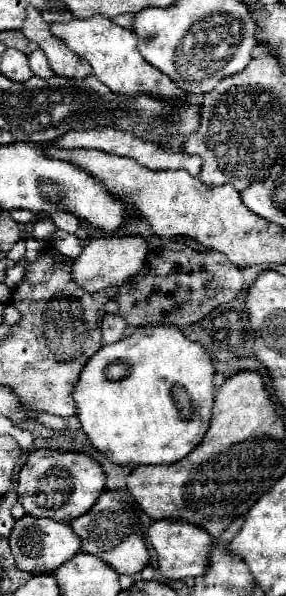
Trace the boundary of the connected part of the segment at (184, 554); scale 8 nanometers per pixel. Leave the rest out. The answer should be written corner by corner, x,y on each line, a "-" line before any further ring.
159,519
159,521
153,521
153,525
147,531
147,537
157,551
159,571
165,579
197,577
197,575
203,575
207,571
207,553
213,545
213,539
205,529
199,529
187,521

